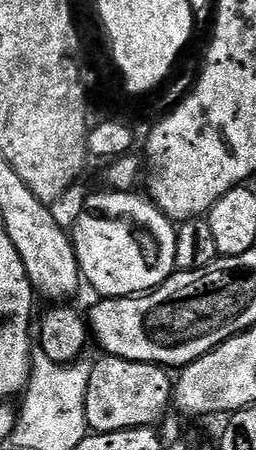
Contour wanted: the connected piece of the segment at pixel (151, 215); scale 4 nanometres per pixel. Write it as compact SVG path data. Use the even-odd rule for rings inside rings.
M106 191L107 193L95 193L87 201L87 213L83 213L75 221L75 226L70 226L69 232L71 234L71 242L75 248L75 254L77 255L77 263L79 264L79 272L82 280L87 281L93 288L99 292L100 298L105 297L134 297L136 295L142 295L144 293L151 292L152 289L156 289L158 285L163 285L171 277L172 273L176 272L175 256L177 255L177 239L176 239L176 222L172 221L170 217L166 217L158 207L155 206L155 202L148 199L146 196L140 195L135 191Z

